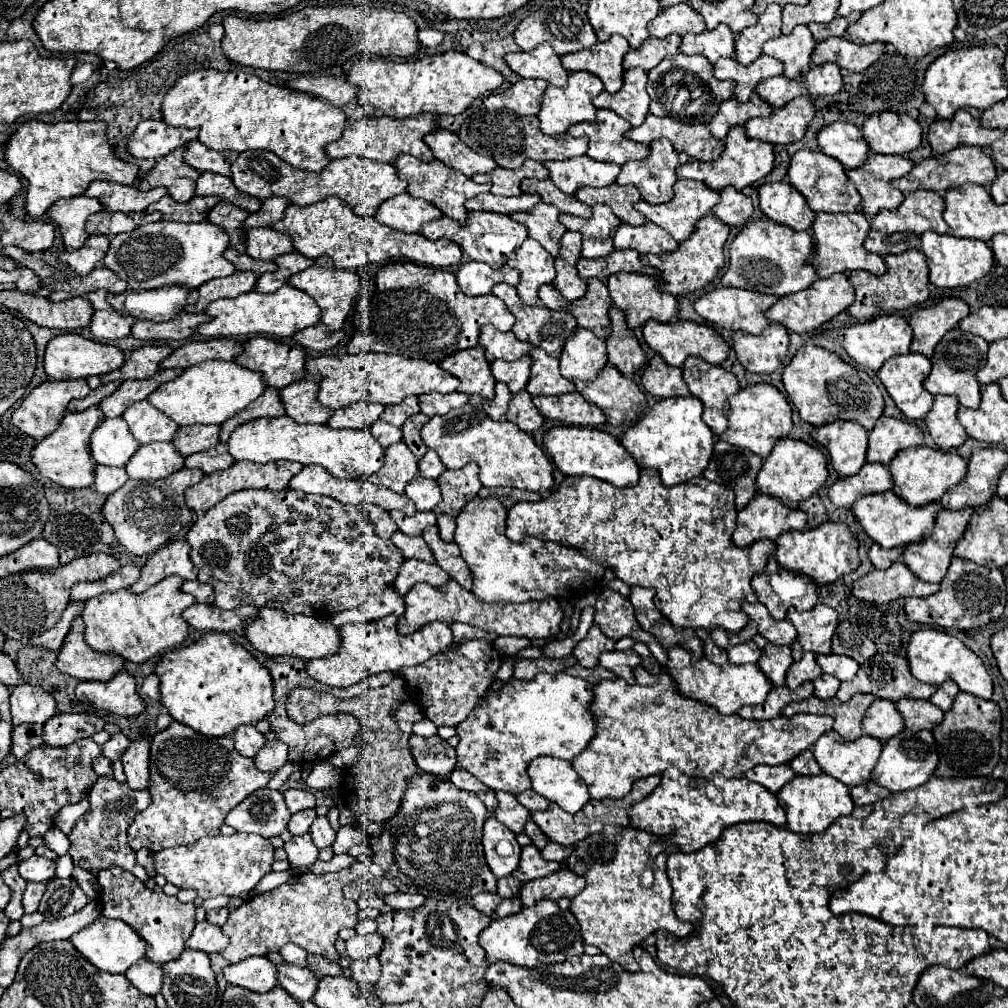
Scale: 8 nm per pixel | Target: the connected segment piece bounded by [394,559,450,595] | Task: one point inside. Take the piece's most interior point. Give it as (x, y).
(413, 571)

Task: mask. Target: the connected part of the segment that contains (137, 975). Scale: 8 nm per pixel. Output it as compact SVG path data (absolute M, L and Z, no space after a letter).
M148 959L144 961L138 961L136 965L132 965L126 973L128 981L144 995L148 997L156 997L162 989L162 979L164 979L164 973L162 973L162 965L158 963L152 963Z

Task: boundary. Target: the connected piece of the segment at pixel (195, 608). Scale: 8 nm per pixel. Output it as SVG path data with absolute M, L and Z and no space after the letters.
M194 603L184 611L182 617L188 621L188 625L192 625L198 631L232 633L232 631L244 629L248 621L254 621L254 617L258 617L258 609L254 605L244 605L244 607L224 611L224 609L218 609L216 605Z

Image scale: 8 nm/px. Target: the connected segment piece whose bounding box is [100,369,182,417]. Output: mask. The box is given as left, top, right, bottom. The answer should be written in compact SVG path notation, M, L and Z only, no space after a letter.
M160 369L154 377L144 381L124 381L112 395L104 397L100 403L100 409L106 417L122 417L122 413L136 401L146 399L158 385L172 381L180 375L180 369Z

